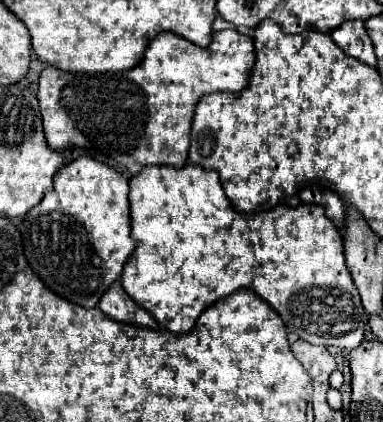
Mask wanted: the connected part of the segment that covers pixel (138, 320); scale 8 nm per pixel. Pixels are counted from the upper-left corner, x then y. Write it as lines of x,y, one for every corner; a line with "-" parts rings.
119,279
113,281
113,287
109,287
109,291
105,291
99,301
99,309
113,321
133,323
137,327
159,327
157,321
123,291

